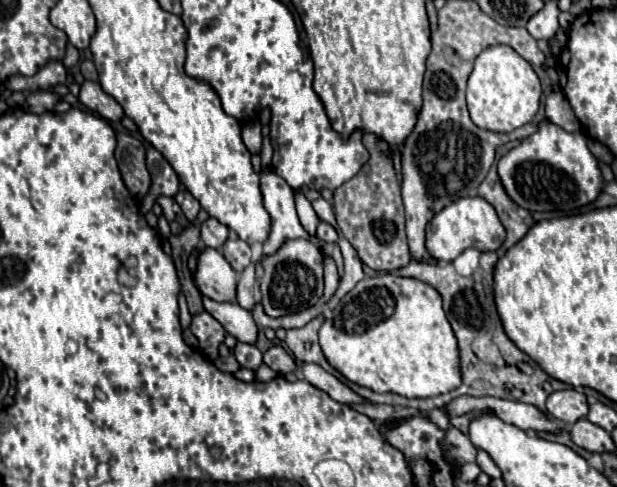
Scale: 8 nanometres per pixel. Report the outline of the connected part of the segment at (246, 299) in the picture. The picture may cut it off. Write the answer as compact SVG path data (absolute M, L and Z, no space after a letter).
M254 264L246 266L240 280L238 280L238 298L236 298L236 302L246 310L252 310L254 304L256 304L256 298L254 298Z

